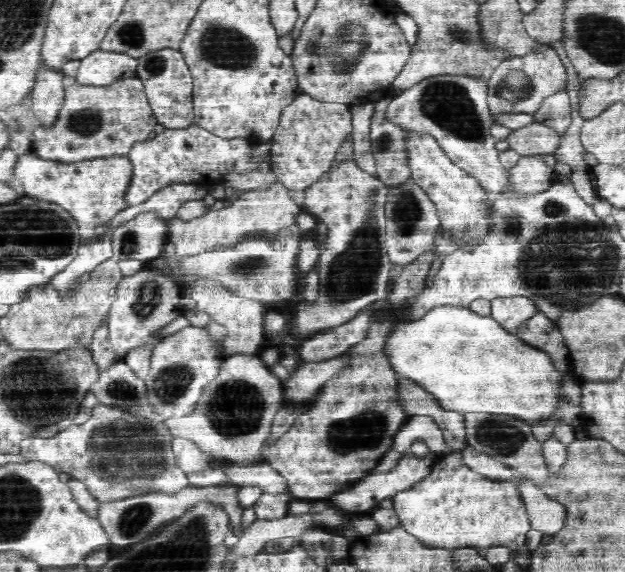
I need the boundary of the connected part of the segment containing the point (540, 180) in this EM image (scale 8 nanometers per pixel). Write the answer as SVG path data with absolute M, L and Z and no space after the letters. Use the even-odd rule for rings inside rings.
M544 155L521 156L518 163L510 170L514 176L514 186L508 190L517 192L546 191L558 180L554 168L546 162Z

